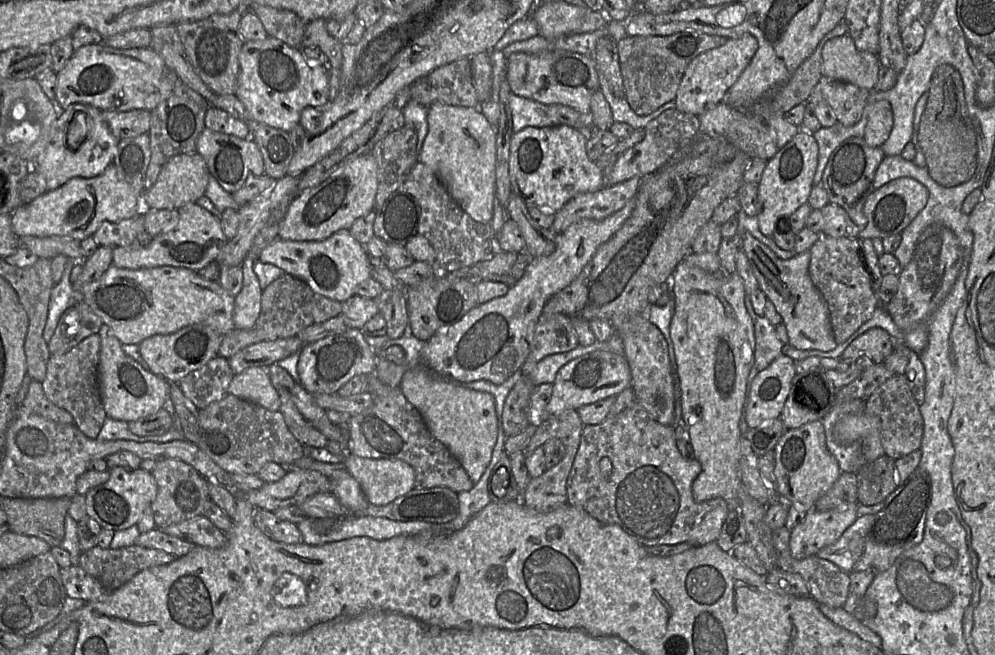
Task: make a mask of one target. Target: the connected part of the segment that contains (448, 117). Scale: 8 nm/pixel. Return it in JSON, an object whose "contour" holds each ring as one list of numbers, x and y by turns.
{"contour":[[433,103,428,107,427,114,428,121,428,133,422,145,422,150,419,154,419,161,427,165,437,176,439,181,446,188,450,196,454,199,454,201,475,221,491,224,494,214,494,200,496,197,496,139,497,132,493,129,493,126,486,119,486,117,482,114,478,107,461,107,461,106,452,106,446,105,442,103]]}

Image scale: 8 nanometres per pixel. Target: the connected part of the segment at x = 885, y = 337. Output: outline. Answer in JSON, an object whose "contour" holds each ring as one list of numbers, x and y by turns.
{"contour":[[871,328,850,343,842,353,841,360,864,355,873,363,883,363,896,344,897,342,884,329]]}

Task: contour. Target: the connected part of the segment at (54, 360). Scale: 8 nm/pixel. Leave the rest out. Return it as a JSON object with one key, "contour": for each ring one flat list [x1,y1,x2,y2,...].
{"contour":[[97,333,88,336,64,354,50,354,46,376,41,382,47,399,57,407,67,410,78,429,91,439,97,438,107,418,98,382,100,347,101,339]]}

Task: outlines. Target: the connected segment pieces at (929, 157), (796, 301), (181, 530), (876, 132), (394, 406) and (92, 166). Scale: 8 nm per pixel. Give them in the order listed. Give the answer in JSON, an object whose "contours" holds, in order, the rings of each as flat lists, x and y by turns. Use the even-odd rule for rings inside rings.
{"contours":[[[950,64,939,65,928,93,915,146,923,153,931,178,943,187,954,187,971,179,979,157,977,131,967,108,961,74]],[[740,233,740,237,742,251,753,270,760,290,767,300,772,302,782,318,788,334,788,344,798,350,834,350,837,343,830,324,828,306,809,276,809,251,782,260,750,233]],[[205,516,194,517,162,529,166,534,178,537,211,549,219,549,227,544,227,534,218,529]],[[885,100,875,103,865,128,865,142,871,147,881,147,889,138,893,123,891,104]],[[375,372,368,374,367,393,373,396,373,405,354,415,349,421,348,450,362,458,403,460,415,471,414,488,447,487,457,493,469,491,474,483,458,459,428,430,419,410,405,397,400,387,384,384]],[[71,104,63,110,58,109,58,117,51,126,47,146,32,163,32,169,43,177,47,191,55,190,71,178,91,178,102,174,113,163,118,142,119,139,112,134,104,121,101,110,91,105],[78,113,86,116,88,134,83,142,75,150,72,150,67,145,67,134,71,120]]]}

